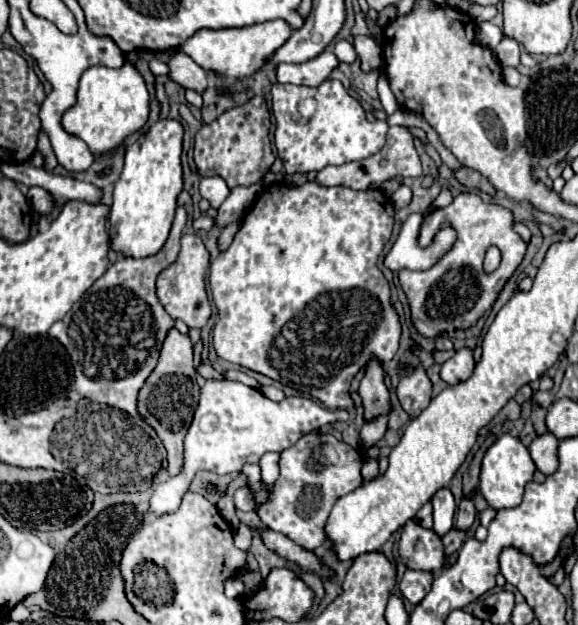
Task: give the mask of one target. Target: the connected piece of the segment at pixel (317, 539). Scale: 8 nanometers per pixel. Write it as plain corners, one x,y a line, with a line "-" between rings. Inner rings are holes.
308,433
308,435
302,435
290,449
282,451
280,477
276,479
272,489
264,485
268,499
264,503
258,503
256,507
256,513
266,527
290,537
304,549
318,549
328,539
324,525
328,521
332,505
340,497
358,489
364,481
360,475
364,457
358,449
346,445
344,441
336,441
330,435
326,435
324,443
322,443
320,433
-
324,443
330,443
336,449
338,453
336,463
330,463
322,455

